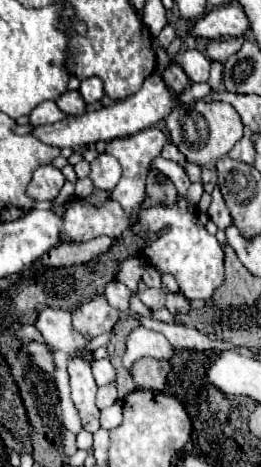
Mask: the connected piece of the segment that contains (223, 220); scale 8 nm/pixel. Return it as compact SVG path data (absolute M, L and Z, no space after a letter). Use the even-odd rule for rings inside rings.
M215 187L215 189L213 189L211 197L213 197L213 199L211 199L211 205L209 205L209 209L207 209L209 219L211 219L219 229L229 227L229 225L233 223L233 219L231 219L231 213L229 213L229 209L227 209L227 205L225 205L223 197L221 197L219 187Z

